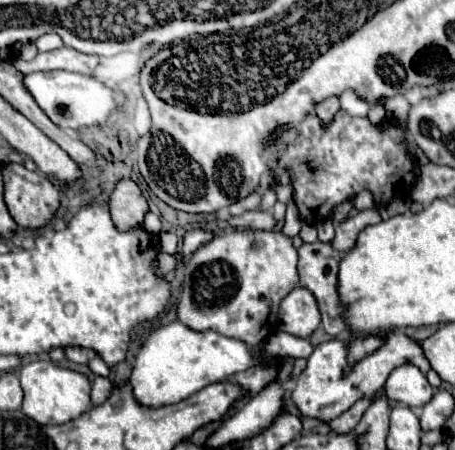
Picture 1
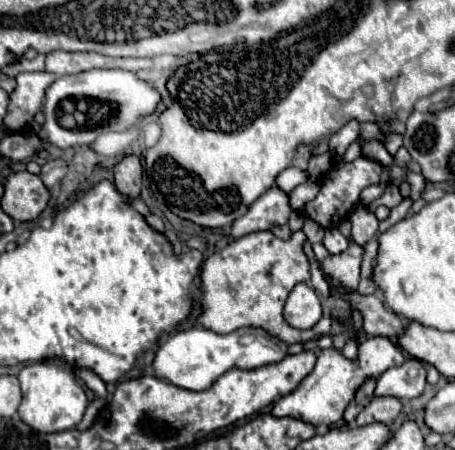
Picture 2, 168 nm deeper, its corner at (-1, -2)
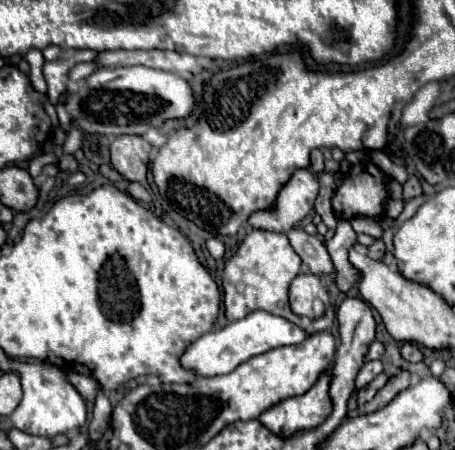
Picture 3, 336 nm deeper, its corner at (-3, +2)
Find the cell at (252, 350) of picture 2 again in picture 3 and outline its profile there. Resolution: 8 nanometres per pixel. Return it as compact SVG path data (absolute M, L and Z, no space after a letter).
M254 311L252 315L234 321L230 325L226 325L224 329L216 329L210 331L208 335L202 335L196 343L192 343L188 347L188 351L182 355L182 365L186 369L194 369L196 373L204 375L204 377L214 377L214 375L224 375L234 371L240 363L248 361L254 355L266 353L270 349L276 347L284 347L284 345L296 345L302 343L308 337L308 333L298 327L296 323L290 323L284 317L266 313L266 311Z

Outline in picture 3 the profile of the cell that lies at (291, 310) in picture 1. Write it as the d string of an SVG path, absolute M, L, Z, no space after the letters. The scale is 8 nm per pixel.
M300 273L290 283L290 307L296 315L306 315L310 319L316 319L316 313L312 309L314 301L320 299L324 305L330 303L330 295L324 289L318 275L312 273Z

